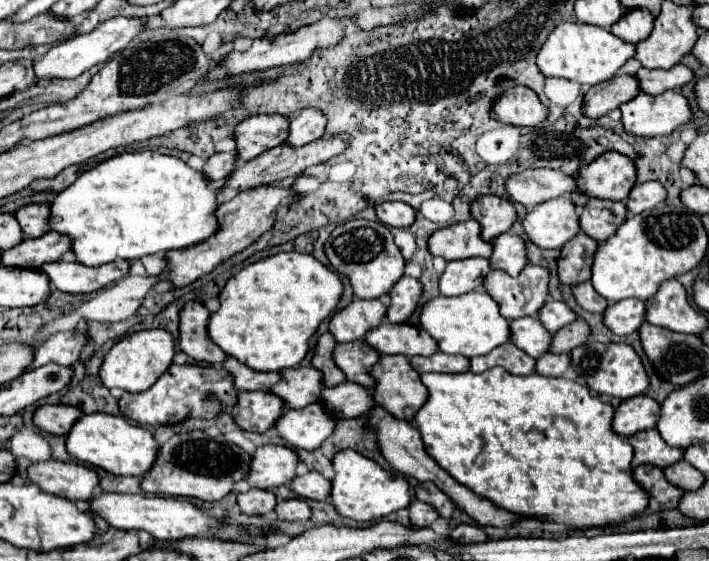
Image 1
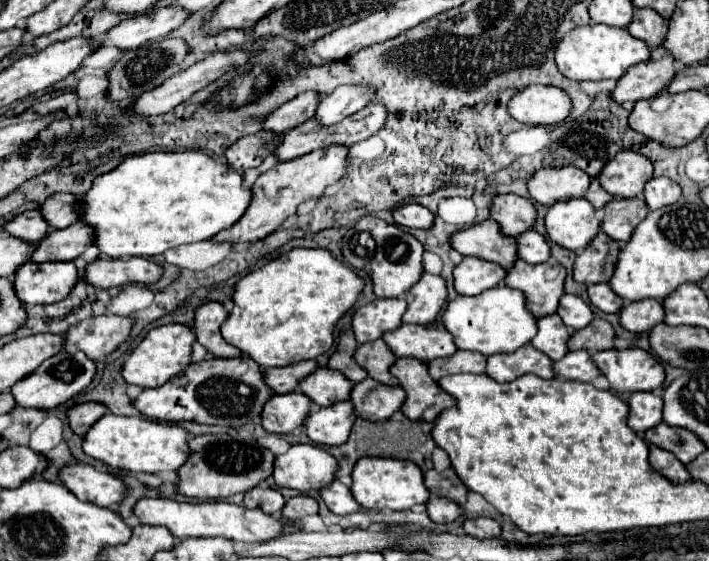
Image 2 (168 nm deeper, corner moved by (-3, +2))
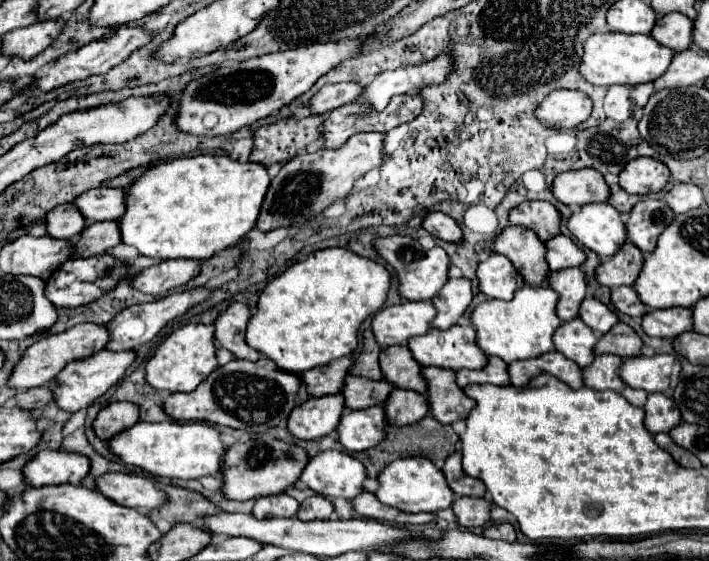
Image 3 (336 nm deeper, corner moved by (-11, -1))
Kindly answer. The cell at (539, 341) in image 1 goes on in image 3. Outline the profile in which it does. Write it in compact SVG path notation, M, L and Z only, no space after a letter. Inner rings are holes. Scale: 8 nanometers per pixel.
M579 318L563 322L553 336L555 350L561 352L565 358L573 360L575 364L579 364L581 368L589 366L591 360L595 358L593 356L595 342L597 342L595 332L589 326L585 326Z

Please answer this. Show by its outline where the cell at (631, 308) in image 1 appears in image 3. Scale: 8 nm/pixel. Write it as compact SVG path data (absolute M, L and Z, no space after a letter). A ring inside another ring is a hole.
M689 308L649 310L641 320L641 328L647 336L675 338L691 330L691 310Z

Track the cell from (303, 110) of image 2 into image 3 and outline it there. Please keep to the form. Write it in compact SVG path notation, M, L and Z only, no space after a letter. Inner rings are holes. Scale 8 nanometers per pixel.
M327 84L323 86L307 104L307 108L311 110L311 114L319 114L319 116L327 116L331 110L353 102L359 96L361 86L359 84Z

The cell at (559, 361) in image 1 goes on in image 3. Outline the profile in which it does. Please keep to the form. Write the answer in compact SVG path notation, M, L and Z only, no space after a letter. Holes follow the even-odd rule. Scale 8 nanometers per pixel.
M613 354L595 356L595 360L583 368L583 382L587 388L595 390L615 390L621 392L625 388L623 380L619 378L619 364L621 358Z

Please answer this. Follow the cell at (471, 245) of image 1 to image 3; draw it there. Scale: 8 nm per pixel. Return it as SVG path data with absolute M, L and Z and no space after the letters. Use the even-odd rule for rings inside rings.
M509 226L495 236L491 250L511 260L517 272L531 284L543 284L549 266L545 262L543 242L535 232L523 226Z

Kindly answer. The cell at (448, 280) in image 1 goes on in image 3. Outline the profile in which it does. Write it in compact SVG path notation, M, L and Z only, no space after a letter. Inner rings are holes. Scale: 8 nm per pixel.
M491 254L483 262L479 262L477 280L479 290L485 296L499 300L511 300L513 292L523 284L521 274L501 254Z

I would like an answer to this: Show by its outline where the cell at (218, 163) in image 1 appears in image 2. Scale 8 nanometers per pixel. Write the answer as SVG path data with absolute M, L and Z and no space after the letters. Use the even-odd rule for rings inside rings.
M259 131L255 135L241 137L225 151L227 163L239 173L251 167L259 167L263 159L275 151L281 139L283 133L273 133L273 131Z

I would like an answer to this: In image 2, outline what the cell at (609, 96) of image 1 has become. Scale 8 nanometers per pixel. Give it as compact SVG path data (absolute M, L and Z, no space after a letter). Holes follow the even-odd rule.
M657 47L651 51L651 59L647 63L639 63L617 81L617 87L611 91L617 103L651 99L657 93L665 91L677 73L679 65L673 55L665 47Z

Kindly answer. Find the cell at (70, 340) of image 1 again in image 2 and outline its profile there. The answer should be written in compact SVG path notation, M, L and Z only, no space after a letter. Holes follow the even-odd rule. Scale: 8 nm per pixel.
M99 315L85 319L67 331L65 351L83 351L93 361L103 361L109 353L117 351L127 341L135 321L127 315Z

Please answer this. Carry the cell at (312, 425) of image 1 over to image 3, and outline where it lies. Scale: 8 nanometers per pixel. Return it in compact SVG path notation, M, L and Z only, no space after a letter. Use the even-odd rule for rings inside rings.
M371 406L365 410L345 410L337 426L337 442L349 452L367 450L383 438L385 414L381 406Z

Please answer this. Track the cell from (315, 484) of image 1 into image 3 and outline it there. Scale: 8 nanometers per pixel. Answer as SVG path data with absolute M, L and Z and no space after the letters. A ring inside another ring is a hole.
M361 492L359 496L355 496L351 500L353 504L353 510L363 516L363 518L373 518L373 520L379 520L379 522L399 522L399 524L425 524L425 522L431 522L435 516L433 514L405 514L405 512L399 512L395 508L387 508L383 504L379 504L379 500L369 494L369 492Z

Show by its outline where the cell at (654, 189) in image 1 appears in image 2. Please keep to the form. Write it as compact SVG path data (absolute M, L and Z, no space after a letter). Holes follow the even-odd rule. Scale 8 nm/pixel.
M655 177L645 185L645 201L651 211L671 205L679 197L681 197L681 187L667 177Z

